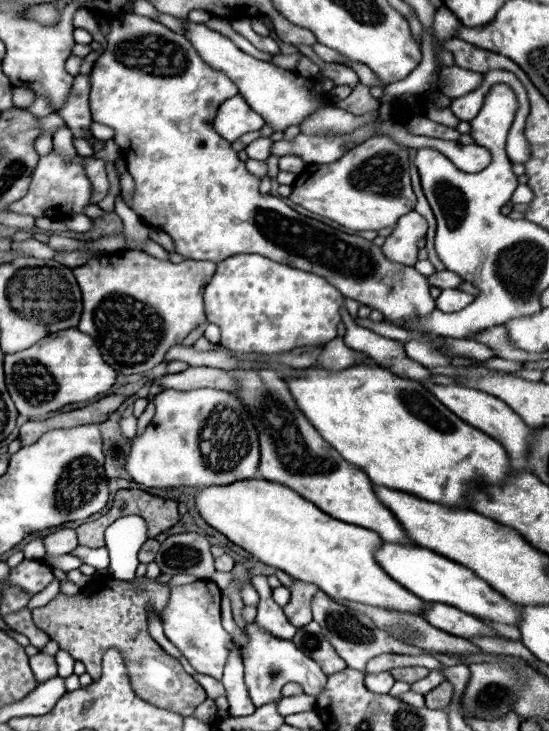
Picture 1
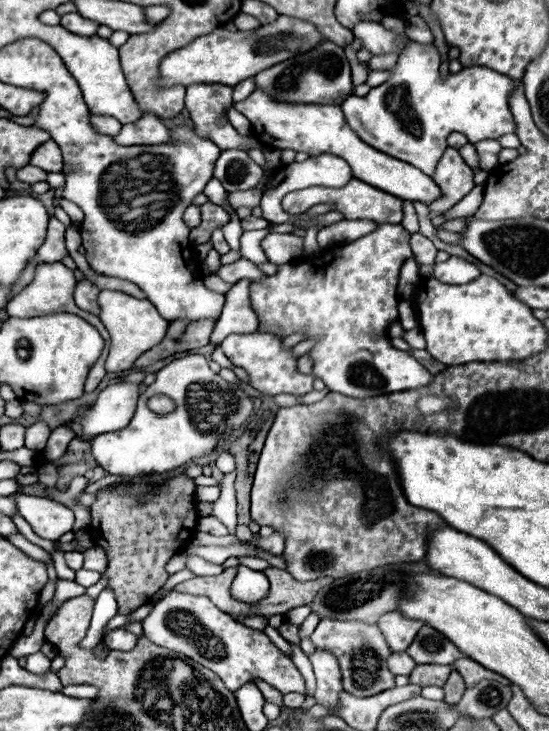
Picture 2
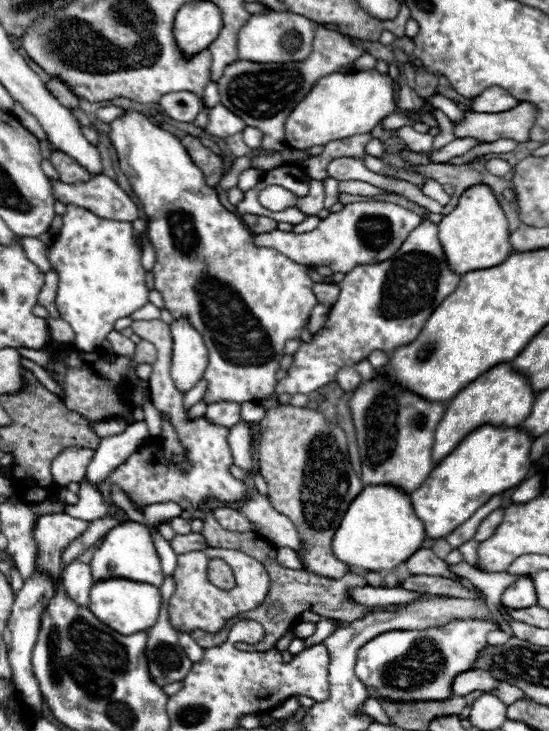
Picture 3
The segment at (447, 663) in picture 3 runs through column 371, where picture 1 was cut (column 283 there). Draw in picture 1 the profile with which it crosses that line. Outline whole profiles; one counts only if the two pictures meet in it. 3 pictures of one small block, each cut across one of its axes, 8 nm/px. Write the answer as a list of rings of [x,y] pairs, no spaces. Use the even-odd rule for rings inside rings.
[[[248,624],[246,632],[250,642],[242,646],[242,658],[244,658],[244,670],[246,670],[244,682],[248,688],[248,696],[256,708],[278,700],[282,686],[288,682],[298,682],[304,688],[304,692],[310,696],[318,696],[326,688],[326,674],[312,658],[304,656],[290,640],[272,638],[264,634],[264,630],[260,630],[256,624]]]

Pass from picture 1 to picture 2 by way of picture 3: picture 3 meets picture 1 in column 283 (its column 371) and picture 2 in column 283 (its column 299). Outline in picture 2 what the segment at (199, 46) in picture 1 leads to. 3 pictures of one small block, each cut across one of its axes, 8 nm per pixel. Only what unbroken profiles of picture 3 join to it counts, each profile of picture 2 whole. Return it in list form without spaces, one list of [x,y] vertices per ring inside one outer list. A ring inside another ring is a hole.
[[[254,90],[246,100],[236,102],[234,106],[252,122],[252,134],[256,134],[256,138],[260,138],[260,142],[266,146],[274,146],[280,150],[288,148],[296,152],[306,152],[310,156],[320,156],[320,154],[340,156],[350,164],[354,178],[364,180],[366,184],[372,184],[400,200],[432,204],[442,194],[438,184],[422,170],[414,168],[408,162],[396,160],[384,152],[378,152],[376,148],[362,142],[346,126],[340,106],[330,106],[330,104],[292,106],[292,104],[284,104],[284,102],[276,102],[268,98],[268,94],[264,94],[262,90]]]

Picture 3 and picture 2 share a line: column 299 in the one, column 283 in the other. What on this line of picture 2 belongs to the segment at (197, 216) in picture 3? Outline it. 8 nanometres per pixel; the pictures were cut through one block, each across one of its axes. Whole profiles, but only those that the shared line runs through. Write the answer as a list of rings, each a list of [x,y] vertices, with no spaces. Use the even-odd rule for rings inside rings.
[[[380,224],[376,232],[342,248],[280,264],[274,276],[264,276],[260,282],[250,284],[250,306],[258,316],[258,332],[274,334],[278,338],[304,332],[306,340],[316,338],[316,344],[310,348],[310,358],[314,362],[312,376],[320,378],[330,392],[340,392],[350,398],[372,398],[426,386],[432,380],[432,374],[408,352],[396,350],[388,336],[390,324],[398,320],[400,298],[396,294],[396,284],[400,266],[408,258],[412,258],[410,234],[400,224]]]

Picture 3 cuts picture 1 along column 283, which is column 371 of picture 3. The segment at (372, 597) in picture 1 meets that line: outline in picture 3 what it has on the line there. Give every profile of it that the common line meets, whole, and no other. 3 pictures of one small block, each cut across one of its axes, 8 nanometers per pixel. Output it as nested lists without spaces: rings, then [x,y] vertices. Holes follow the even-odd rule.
[[[364,486],[364,490],[352,500],[342,524],[336,532],[332,548],[342,562],[358,566],[362,570],[394,570],[420,550],[426,540],[422,520],[414,514],[410,496],[398,486]]]

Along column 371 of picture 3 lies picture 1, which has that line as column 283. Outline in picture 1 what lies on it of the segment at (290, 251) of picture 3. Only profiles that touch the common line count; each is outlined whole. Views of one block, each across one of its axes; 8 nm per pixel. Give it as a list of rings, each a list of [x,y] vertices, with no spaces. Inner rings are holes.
[[[134,14],[114,18],[112,30],[106,36],[106,48],[92,68],[90,82],[92,120],[110,126],[116,132],[114,142],[122,148],[128,172],[134,178],[134,192],[128,206],[146,224],[170,234],[176,242],[176,252],[182,256],[192,260],[222,262],[236,254],[256,252],[286,266],[328,278],[328,282],[334,284],[344,298],[376,308],[386,320],[394,322],[424,316],[436,308],[436,300],[430,296],[428,280],[416,268],[396,266],[394,262],[388,262],[380,254],[380,248],[372,242],[306,218],[276,196],[260,194],[260,180],[246,170],[242,160],[238,160],[236,152],[230,148],[230,142],[224,142],[224,138],[212,130],[216,106],[236,96],[238,88],[226,74],[210,68],[184,36],[144,16]]]

